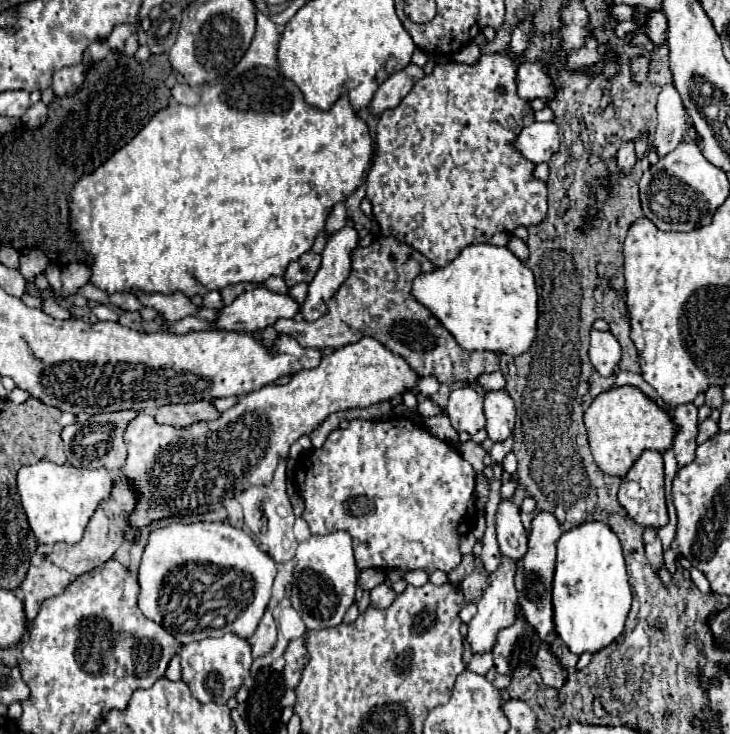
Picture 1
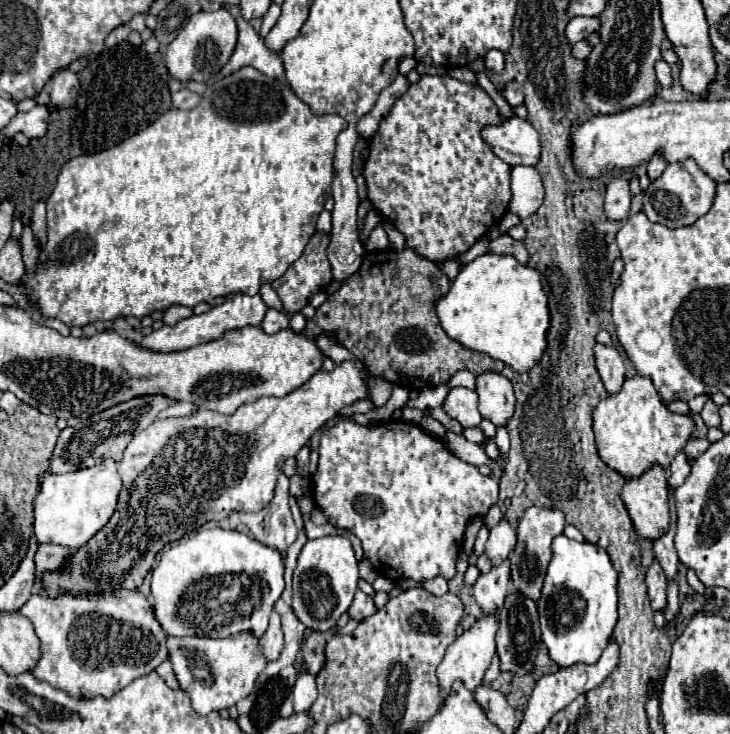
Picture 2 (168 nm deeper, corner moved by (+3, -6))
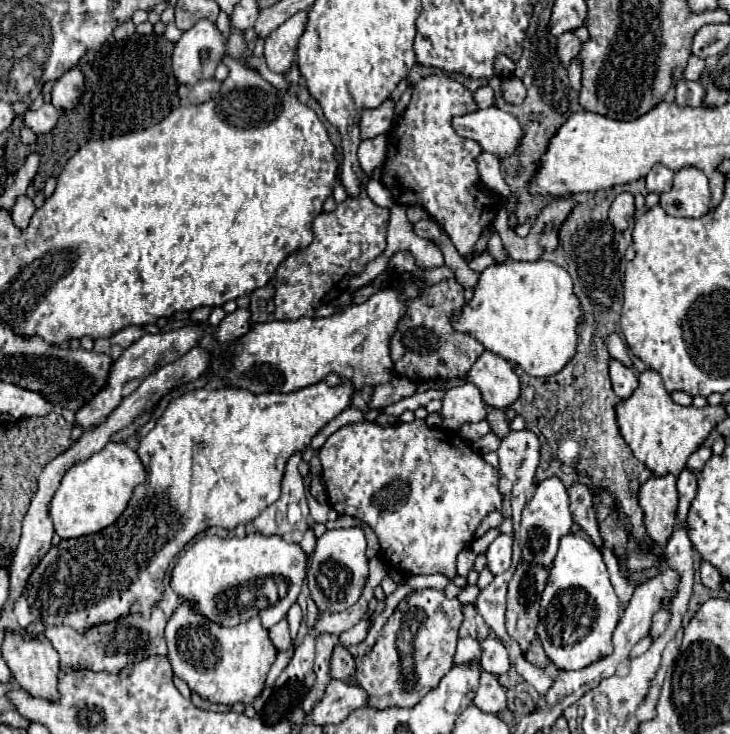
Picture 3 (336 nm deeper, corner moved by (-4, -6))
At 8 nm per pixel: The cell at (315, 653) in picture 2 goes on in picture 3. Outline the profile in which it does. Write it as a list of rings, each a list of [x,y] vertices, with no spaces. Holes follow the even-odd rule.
[[[336,644],[332,650],[332,658],[330,658],[330,678],[346,680],[350,672],[354,672],[354,658],[344,646]]]

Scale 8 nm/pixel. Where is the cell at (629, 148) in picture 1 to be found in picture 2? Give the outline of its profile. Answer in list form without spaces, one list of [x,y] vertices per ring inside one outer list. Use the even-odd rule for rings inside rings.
[[[617,176],[609,186],[605,194],[605,204],[603,204],[603,214],[609,220],[625,220],[629,214],[629,204],[631,204],[631,192],[629,192],[629,182],[623,176]]]

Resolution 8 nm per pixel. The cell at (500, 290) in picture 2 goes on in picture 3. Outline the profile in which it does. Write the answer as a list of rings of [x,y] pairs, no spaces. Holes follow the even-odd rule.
[[[504,260],[488,266],[484,272],[480,272],[472,300],[466,302],[458,314],[452,314],[452,326],[456,332],[470,334],[480,344],[484,344],[486,350],[520,366],[530,376],[552,376],[566,366],[566,362],[576,352],[578,322],[580,308],[578,298],[572,292],[570,274],[562,266],[556,266],[554,262],[546,260],[536,262]]]

